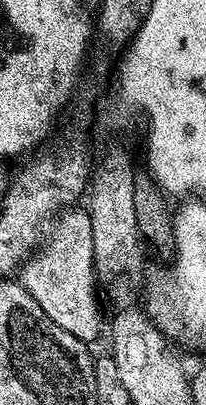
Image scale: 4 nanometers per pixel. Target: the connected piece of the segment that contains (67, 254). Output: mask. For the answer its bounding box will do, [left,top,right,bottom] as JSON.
[20,206,104,342]

